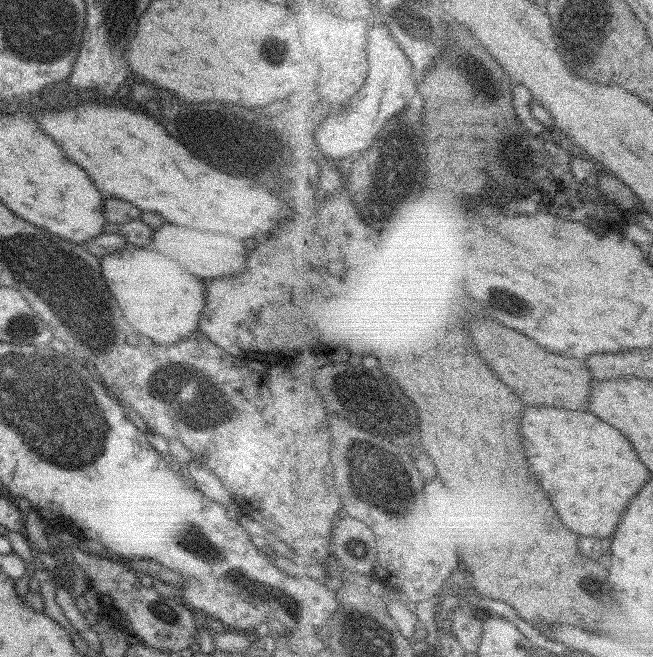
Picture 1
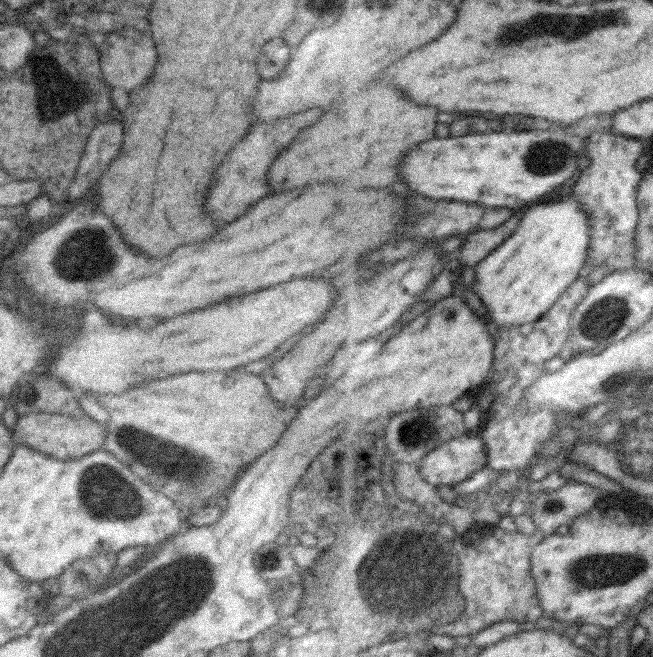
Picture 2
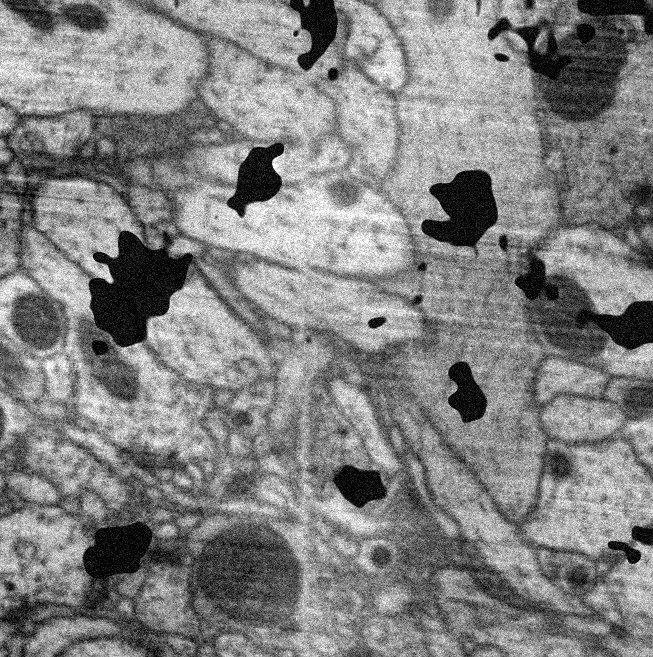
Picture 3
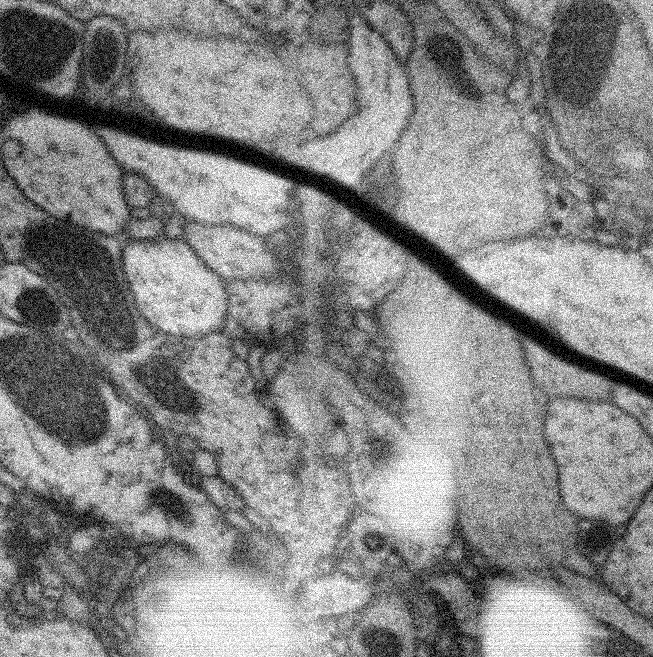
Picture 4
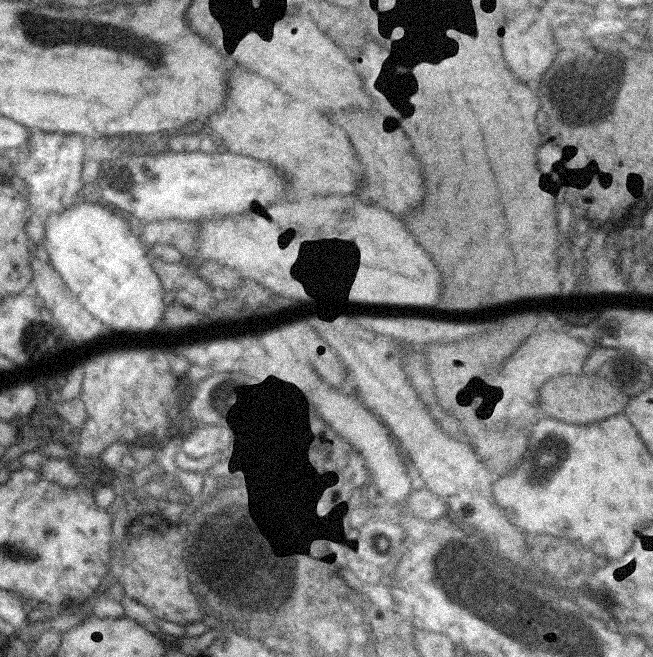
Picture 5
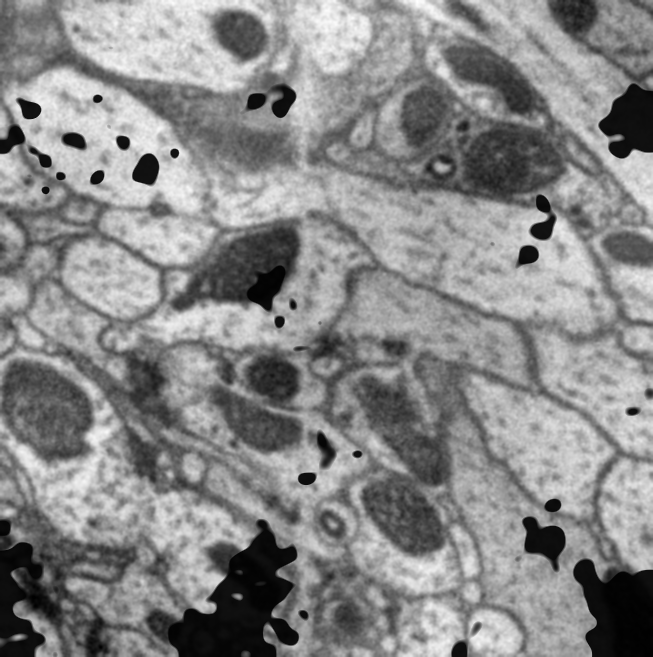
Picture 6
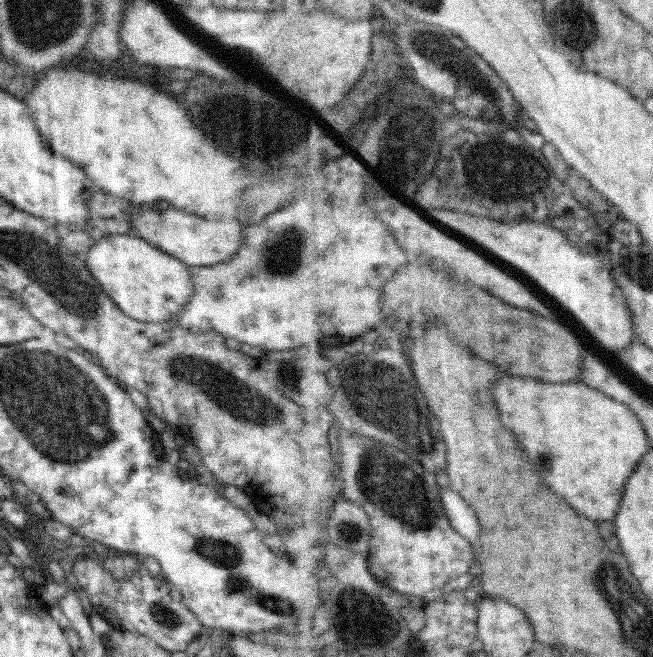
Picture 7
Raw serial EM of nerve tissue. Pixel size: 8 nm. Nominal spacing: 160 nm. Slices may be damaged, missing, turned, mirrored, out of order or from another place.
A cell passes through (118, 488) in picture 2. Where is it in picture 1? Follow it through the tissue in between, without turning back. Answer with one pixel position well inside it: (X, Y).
(591, 470)

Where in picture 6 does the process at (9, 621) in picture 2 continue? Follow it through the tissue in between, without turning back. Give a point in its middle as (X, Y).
(641, 514)

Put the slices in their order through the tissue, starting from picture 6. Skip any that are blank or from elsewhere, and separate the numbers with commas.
6, 7, 1, 4, 3, 5, 2

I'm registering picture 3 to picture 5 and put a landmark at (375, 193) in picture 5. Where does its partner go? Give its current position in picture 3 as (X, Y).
(372, 173)

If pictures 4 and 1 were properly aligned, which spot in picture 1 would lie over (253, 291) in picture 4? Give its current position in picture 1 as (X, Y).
(248, 301)

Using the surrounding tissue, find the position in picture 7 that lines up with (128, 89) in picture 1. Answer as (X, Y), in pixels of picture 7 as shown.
(140, 74)

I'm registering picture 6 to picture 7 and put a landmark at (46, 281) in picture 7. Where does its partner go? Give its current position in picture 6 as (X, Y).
(42, 286)

